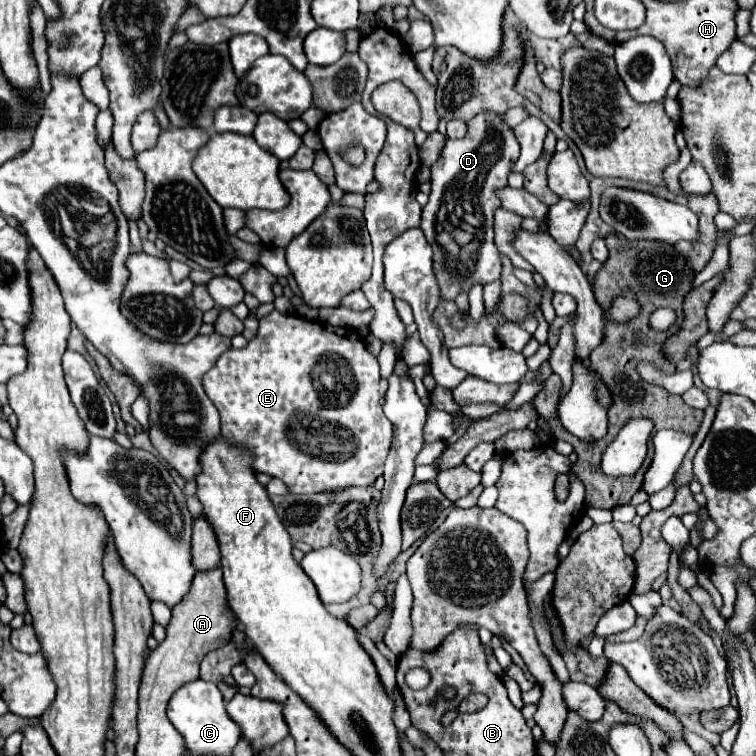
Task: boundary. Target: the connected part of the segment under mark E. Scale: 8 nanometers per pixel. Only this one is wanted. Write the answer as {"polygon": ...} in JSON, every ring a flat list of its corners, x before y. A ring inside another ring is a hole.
{"polygon":[[272,311,262,317,260,329,258,329,258,335,254,341,250,341,240,351,238,349,226,351,218,359,218,363,204,375,204,391,220,411,222,437,226,441,232,441,236,447,240,447,242,451,246,451,252,457,254,471,282,479,290,487,292,493,320,493,324,489,346,487,346,485,360,485,360,487,372,485,376,481,376,477,382,475,384,461,386,461,390,445,392,445,392,423,382,413,382,405,380,404,382,396,378,389,381,380,379,370,376,357,366,349,362,337,358,333,330,333,330,325,322,325,320,321,308,321,308,319,294,317,294,315,286,317,278,311],[316,363,318,363,318,385,314,383,314,377,312,377]]}

